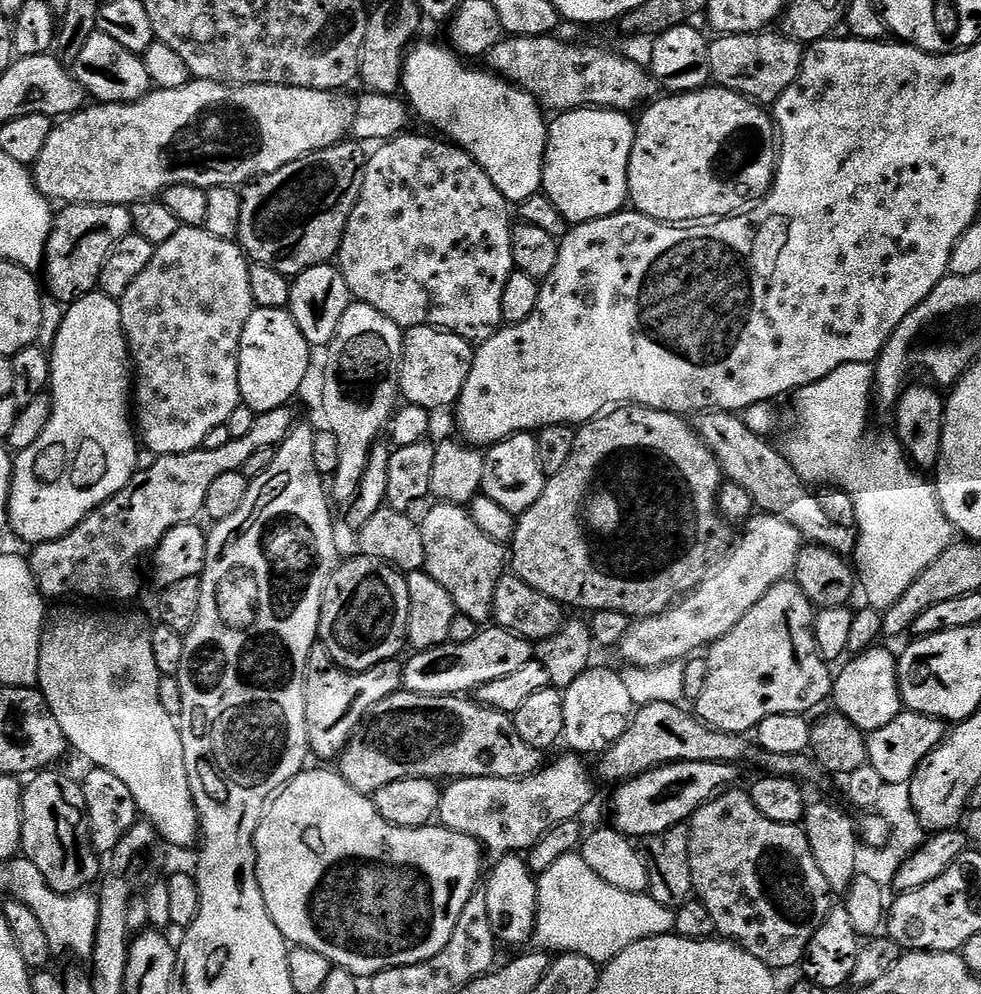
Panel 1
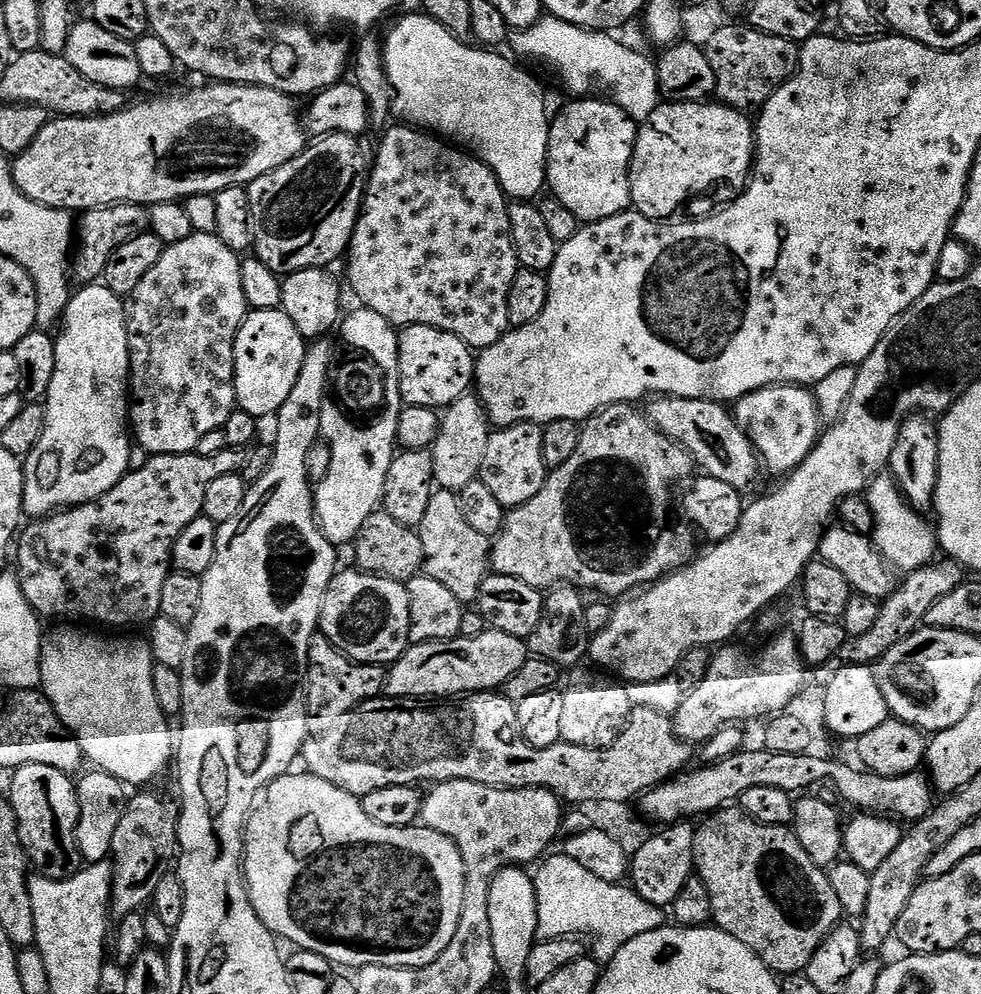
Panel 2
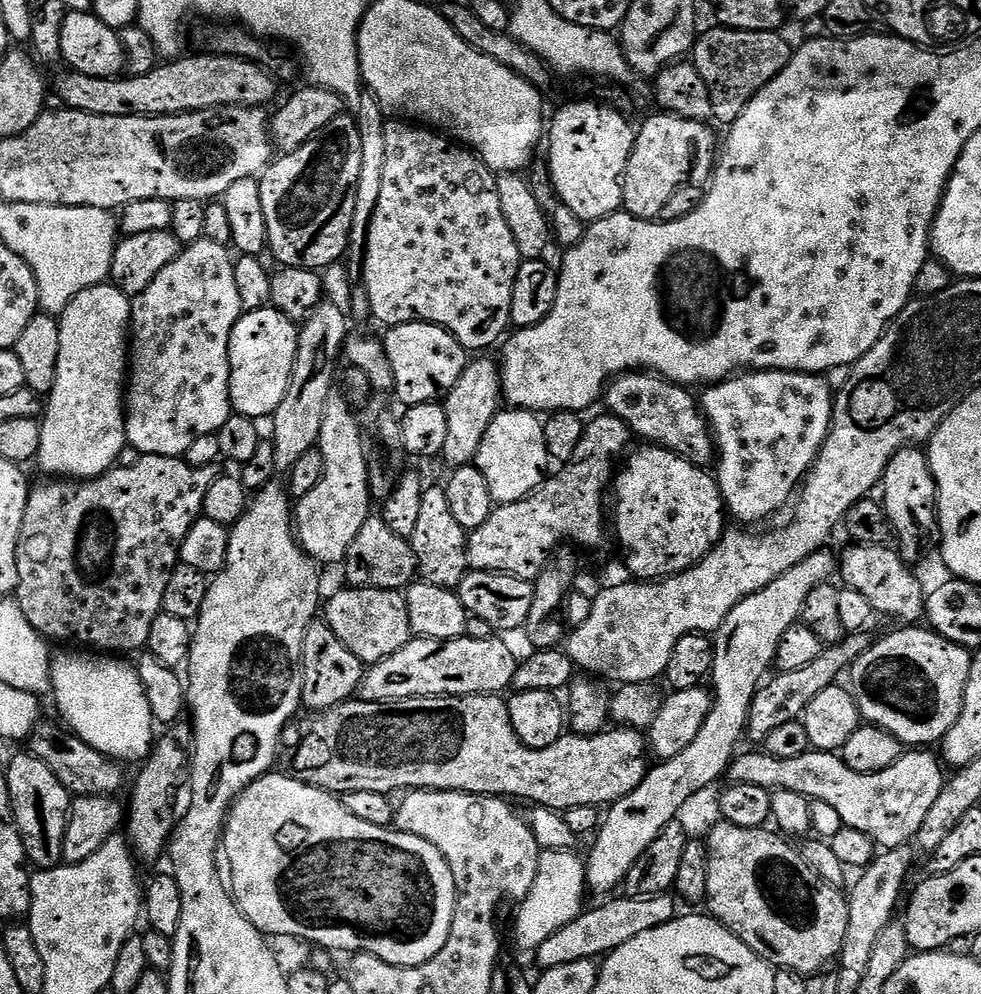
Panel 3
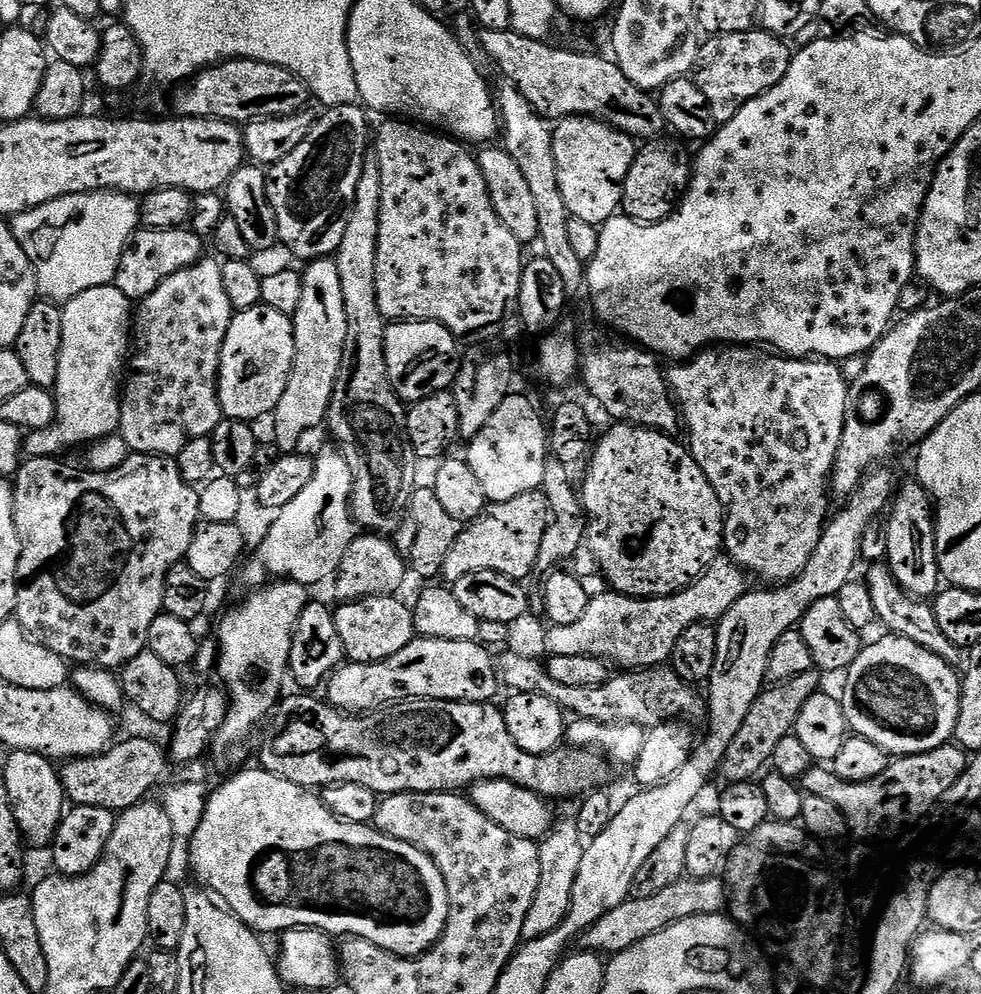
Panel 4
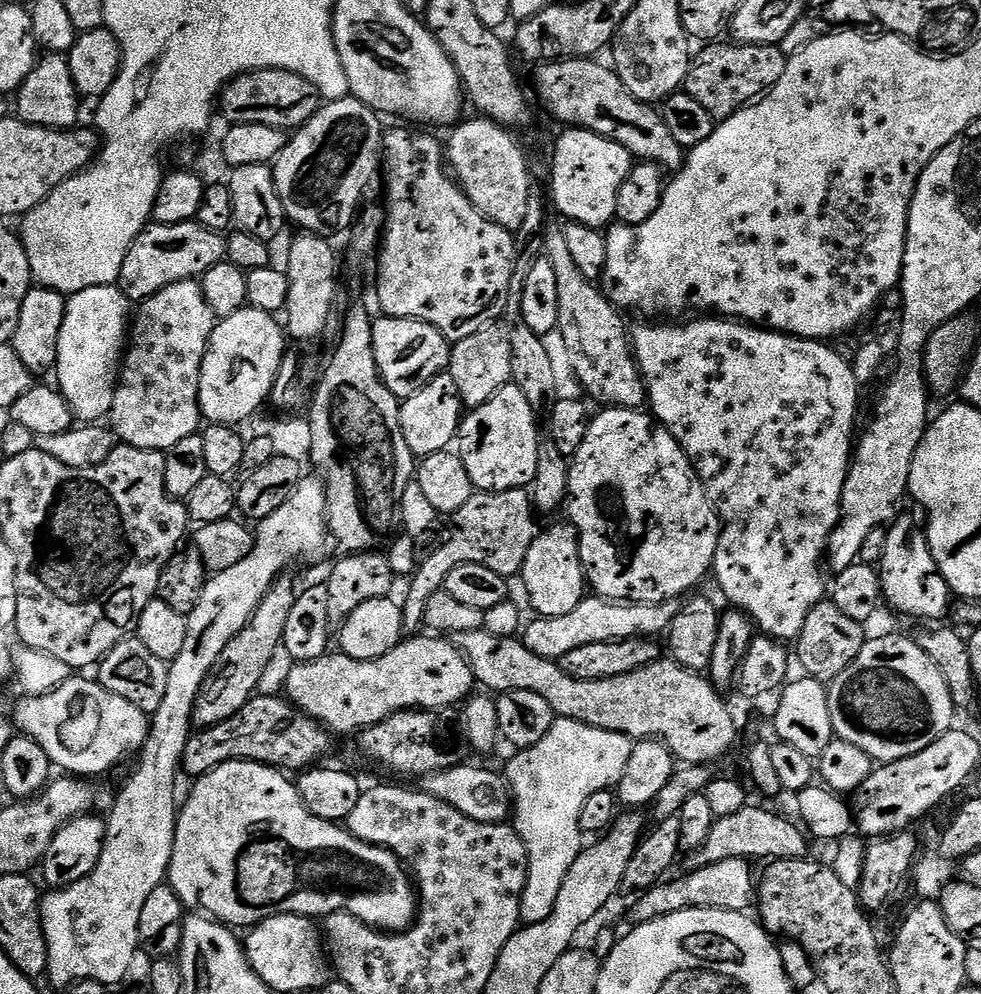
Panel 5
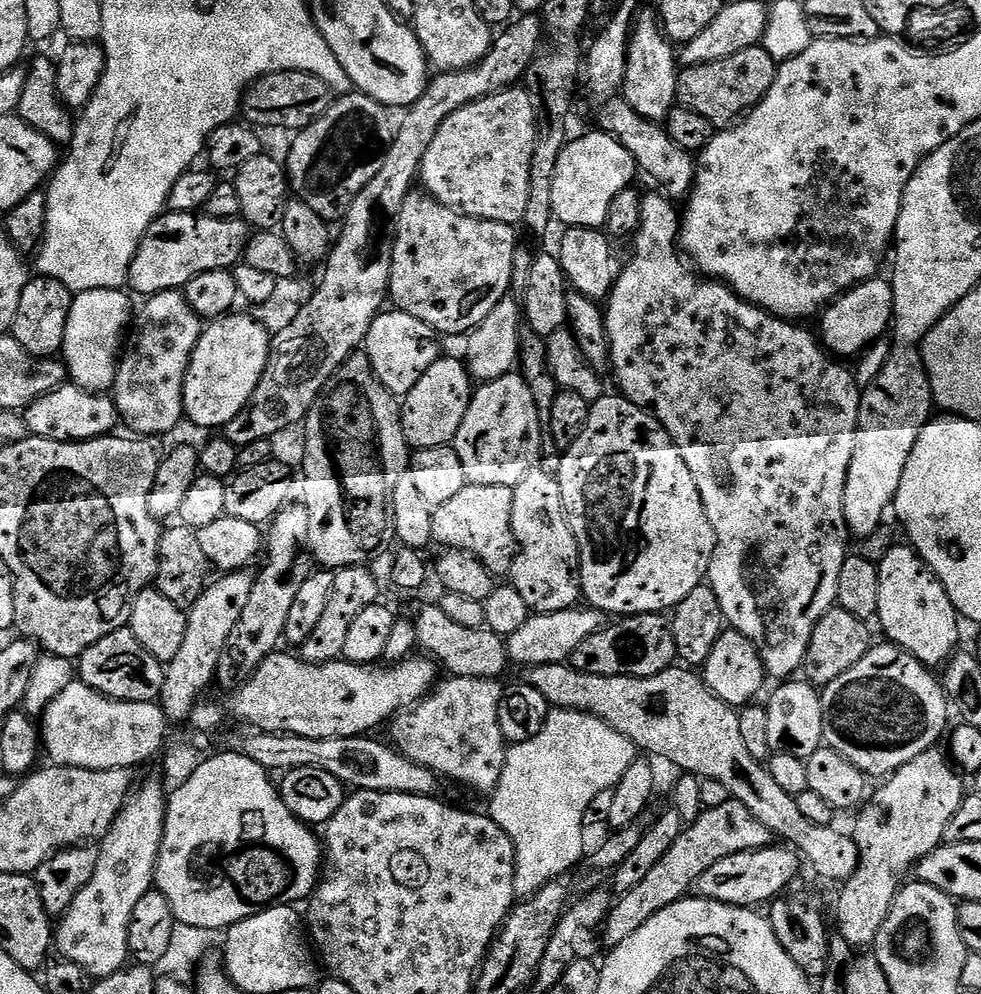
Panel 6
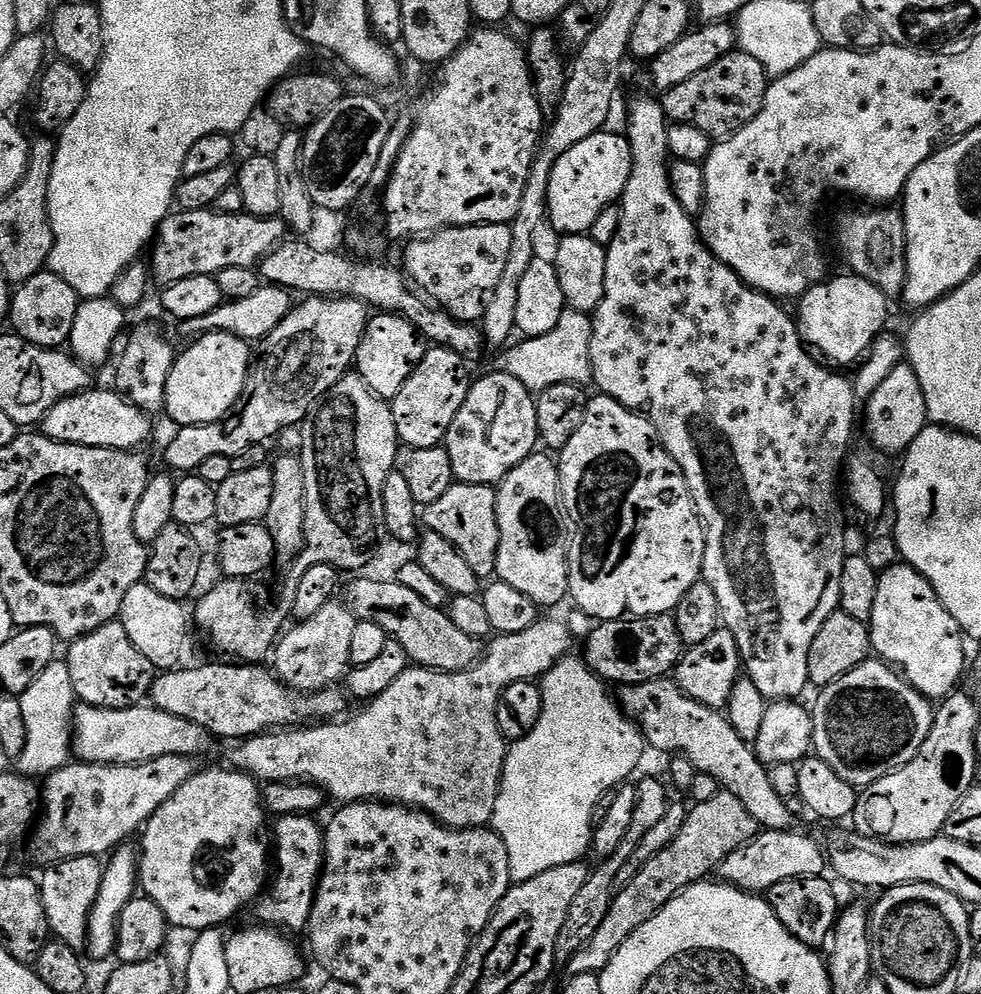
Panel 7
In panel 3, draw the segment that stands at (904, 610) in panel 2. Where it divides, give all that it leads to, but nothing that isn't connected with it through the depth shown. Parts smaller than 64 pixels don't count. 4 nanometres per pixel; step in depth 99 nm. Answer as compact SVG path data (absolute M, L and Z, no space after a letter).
M849 632L844 639L836 644L825 647L822 654L818 654L817 660L810 662L803 670L790 670L773 675L771 679L760 685L756 690L756 697L752 700L752 709L748 715L747 739L767 741L768 735L778 726L786 726L786 722L800 720L804 715L806 706L822 694L822 690L833 687L840 675L847 673L856 659L868 648L872 647L874 640L868 632Z

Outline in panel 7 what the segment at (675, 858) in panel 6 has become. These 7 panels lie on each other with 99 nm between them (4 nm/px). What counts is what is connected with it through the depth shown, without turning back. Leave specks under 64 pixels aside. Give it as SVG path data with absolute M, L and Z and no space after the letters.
M721 790L717 796L710 798L710 802L692 804L674 842L670 842L666 850L654 854L654 858L650 858L650 862L646 862L646 866L634 874L632 881L613 895L610 910L606 910L602 926L594 930L594 938L590 938L590 942L586 942L586 946L582 946L582 950L578 950L578 954L568 960L567 975L573 977L603 972L622 942L626 942L626 938L630 938L638 926L650 922L658 910L662 910L679 892L685 892L691 884L707 881L711 877L708 875L711 872L713 875L720 863L729 854L734 854L734 850L750 843L757 831L755 818L750 810L746 810L746 806L742 806L742 802L738 802L738 798L734 798L734 794Z

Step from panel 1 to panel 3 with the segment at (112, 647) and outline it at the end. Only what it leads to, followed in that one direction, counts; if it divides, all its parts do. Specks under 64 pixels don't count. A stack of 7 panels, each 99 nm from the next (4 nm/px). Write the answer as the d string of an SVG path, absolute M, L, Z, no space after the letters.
M88 650L76 651L80 652L57 651L52 658L51 695L56 696L56 704L64 715L63 723L80 739L94 746L94 750L113 760L143 761L154 743L154 721L139 671L133 665L131 668L124 658L93 654Z

